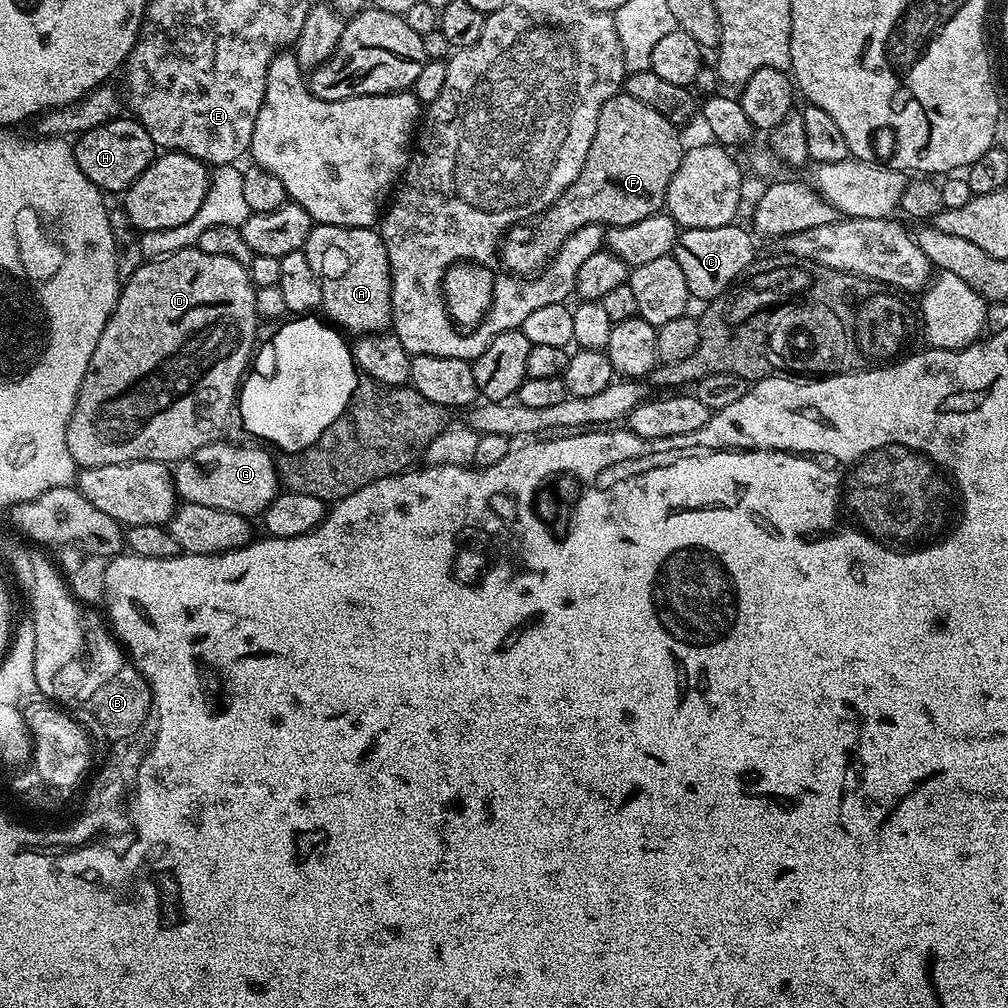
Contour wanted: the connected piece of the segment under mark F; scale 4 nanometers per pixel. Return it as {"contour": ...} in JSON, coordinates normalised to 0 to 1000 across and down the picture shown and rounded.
{"contour":[[[622,93],[606,95],[593,113],[589,141],[585,141],[579,168],[573,173],[571,180],[541,210],[531,215],[530,221],[510,222],[500,231],[498,258],[500,254],[500,262],[505,266],[501,267],[512,276],[527,275],[533,269],[532,246],[536,250],[550,252],[558,244],[558,240],[562,240],[562,236],[565,236],[565,232],[569,232],[577,224],[625,224],[656,209],[660,205],[659,197],[663,191],[665,177],[673,169],[681,150],[681,143],[675,140],[675,131],[676,128],[672,124],[657,117],[653,109],[645,109],[645,105],[633,101],[633,97],[625,97]]]}

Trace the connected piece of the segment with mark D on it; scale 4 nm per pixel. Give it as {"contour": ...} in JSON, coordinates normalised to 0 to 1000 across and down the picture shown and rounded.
{"contour":[[[187,245],[162,254],[159,257],[148,257],[131,275],[122,279],[119,294],[115,297],[113,308],[105,319],[105,327],[101,327],[101,335],[97,335],[97,343],[93,343],[93,351],[89,355],[87,370],[83,373],[81,383],[77,387],[77,395],[73,399],[71,414],[65,427],[65,446],[69,446],[69,454],[73,454],[76,465],[93,462],[113,462],[129,458],[157,458],[174,461],[186,456],[200,442],[217,438],[216,426],[222,420],[222,413],[230,396],[230,387],[234,382],[234,374],[242,364],[246,352],[246,342],[253,339],[256,332],[256,314],[254,313],[254,283],[246,275],[243,263],[232,256],[220,252],[204,252],[196,245]]]}

